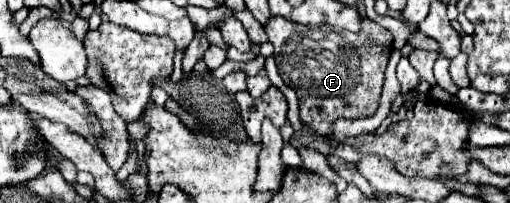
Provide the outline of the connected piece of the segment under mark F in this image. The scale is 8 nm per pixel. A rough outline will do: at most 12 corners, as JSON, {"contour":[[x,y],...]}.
{"contour":[[271,17],[265,23],[299,119],[331,135],[377,111],[391,33]]}

